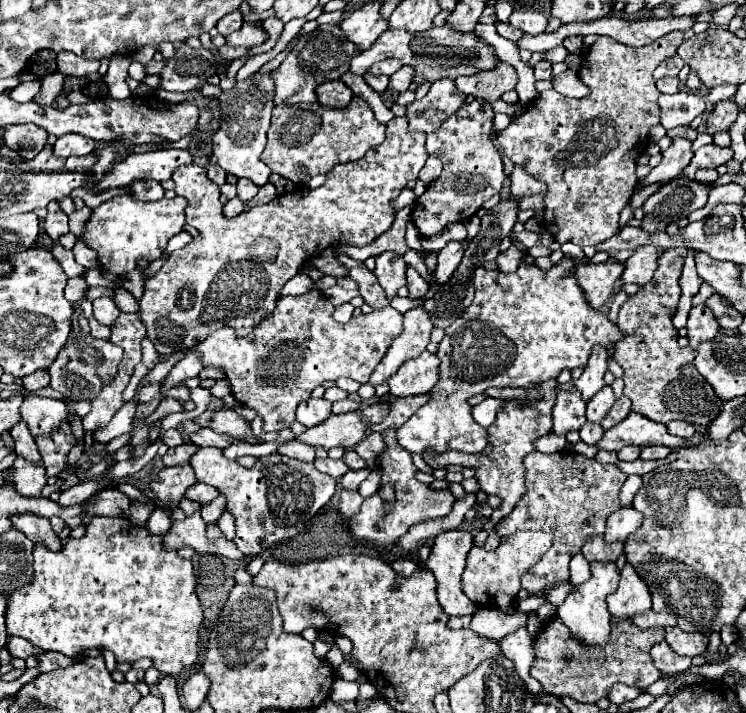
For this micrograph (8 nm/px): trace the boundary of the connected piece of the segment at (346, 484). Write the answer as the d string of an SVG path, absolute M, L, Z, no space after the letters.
M350 470L346 476L342 476L340 478L340 486L344 488L344 490L358 490L358 486L360 486L360 482L364 480L368 476L368 470Z

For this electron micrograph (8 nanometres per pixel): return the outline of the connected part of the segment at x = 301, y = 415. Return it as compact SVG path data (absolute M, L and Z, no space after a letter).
M308 398L296 410L296 420L302 422L306 428L318 426L332 414L332 402L324 398Z

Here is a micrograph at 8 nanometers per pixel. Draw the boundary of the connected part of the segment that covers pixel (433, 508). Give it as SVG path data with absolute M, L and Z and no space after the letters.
M388 428L382 432L386 450L378 456L378 466L382 470L382 484L392 484L394 492L396 492L396 500L392 502L392 508L388 512L384 512L384 500L380 500L380 494L372 494L370 498L366 498L360 506L360 512L352 516L350 520L350 532L358 538L366 538L376 542L378 546L394 546L400 536L404 536L404 532L408 532L408 528L412 524L418 522L426 522L432 518L442 518L448 512L452 512L452 504L456 502L456 498L452 496L452 492L448 488L442 490L434 490L430 488L430 484L424 484L420 480L416 480L416 472L418 468L412 462L412 454L406 452L404 448L400 448L400 444L396 444L396 430Z

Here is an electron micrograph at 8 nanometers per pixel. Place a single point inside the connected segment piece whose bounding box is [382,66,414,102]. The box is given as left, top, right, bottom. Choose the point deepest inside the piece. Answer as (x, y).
(401, 80)

